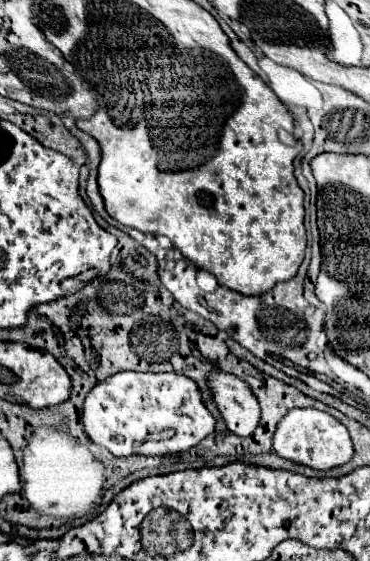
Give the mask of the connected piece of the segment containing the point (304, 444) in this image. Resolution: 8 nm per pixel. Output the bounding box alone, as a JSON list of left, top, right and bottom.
[274,408,354,470]

